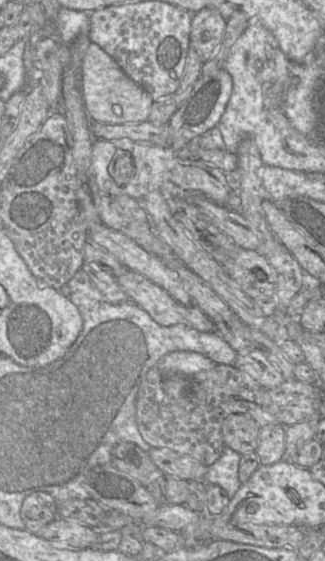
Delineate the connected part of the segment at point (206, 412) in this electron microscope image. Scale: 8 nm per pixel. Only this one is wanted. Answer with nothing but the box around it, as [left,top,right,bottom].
[136,365,279,467]

